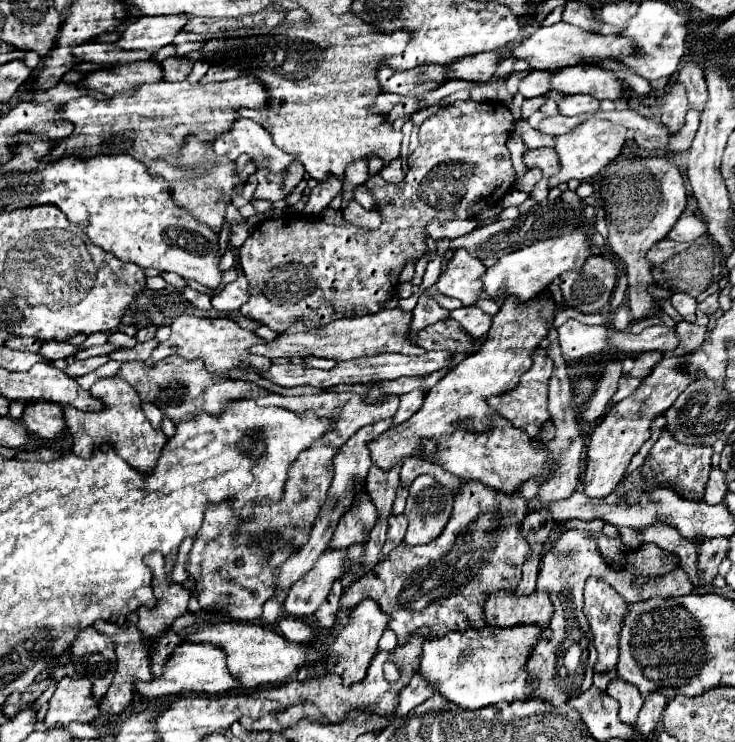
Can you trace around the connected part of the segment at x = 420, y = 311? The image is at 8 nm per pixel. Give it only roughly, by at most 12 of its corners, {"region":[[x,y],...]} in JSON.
{"region":[[427,291],[413,309],[411,325],[419,329],[445,319],[449,311]]}

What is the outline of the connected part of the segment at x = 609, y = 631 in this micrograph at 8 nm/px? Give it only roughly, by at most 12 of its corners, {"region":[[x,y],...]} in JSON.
{"region":[[601,577],[585,583],[597,673],[617,667],[629,603]]}

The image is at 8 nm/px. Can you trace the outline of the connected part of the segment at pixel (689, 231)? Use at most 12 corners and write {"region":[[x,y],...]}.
{"region":[[681,217],[665,239],[693,241],[707,233],[701,217]]}

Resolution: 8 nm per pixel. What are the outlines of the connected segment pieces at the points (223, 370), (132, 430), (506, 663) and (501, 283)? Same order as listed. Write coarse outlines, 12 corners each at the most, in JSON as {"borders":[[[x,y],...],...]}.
{"borders":[[[181,315],[171,337],[145,363],[169,355],[203,359],[211,373],[229,377],[251,363],[259,339],[227,317]],[[121,377],[89,391],[103,411],[63,407],[75,453],[111,443],[131,467],[153,469],[167,437],[151,427]],[[549,629],[451,631],[417,673],[461,709],[529,695],[525,663]],[[587,235],[507,253],[483,275],[501,305],[529,303],[591,255]]]}

